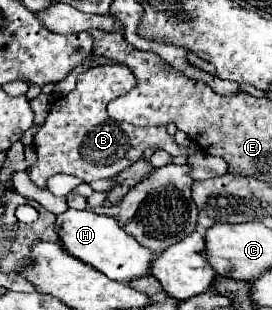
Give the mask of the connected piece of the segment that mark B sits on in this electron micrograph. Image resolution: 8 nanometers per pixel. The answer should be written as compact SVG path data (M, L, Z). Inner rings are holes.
M100 64L78 74L76 88L68 96L62 96L52 104L46 124L38 130L34 138L32 148L36 152L36 162L28 172L30 180L38 188L46 190L46 182L54 174L78 176L82 182L112 178L136 160L140 160L144 150L150 146L162 146L172 156L188 156L196 152L196 146L180 148L168 136L164 126L136 128L126 122L116 122L108 116L108 102L130 92L134 84L134 74L122 64Z

